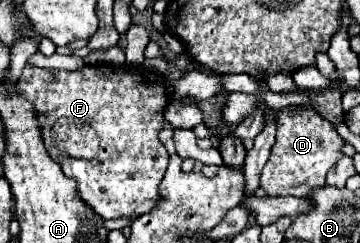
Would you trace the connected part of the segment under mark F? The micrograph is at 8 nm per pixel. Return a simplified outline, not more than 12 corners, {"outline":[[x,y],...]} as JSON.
{"outline":[[27,66],[17,92],[103,220],[151,212],[165,78]]}

